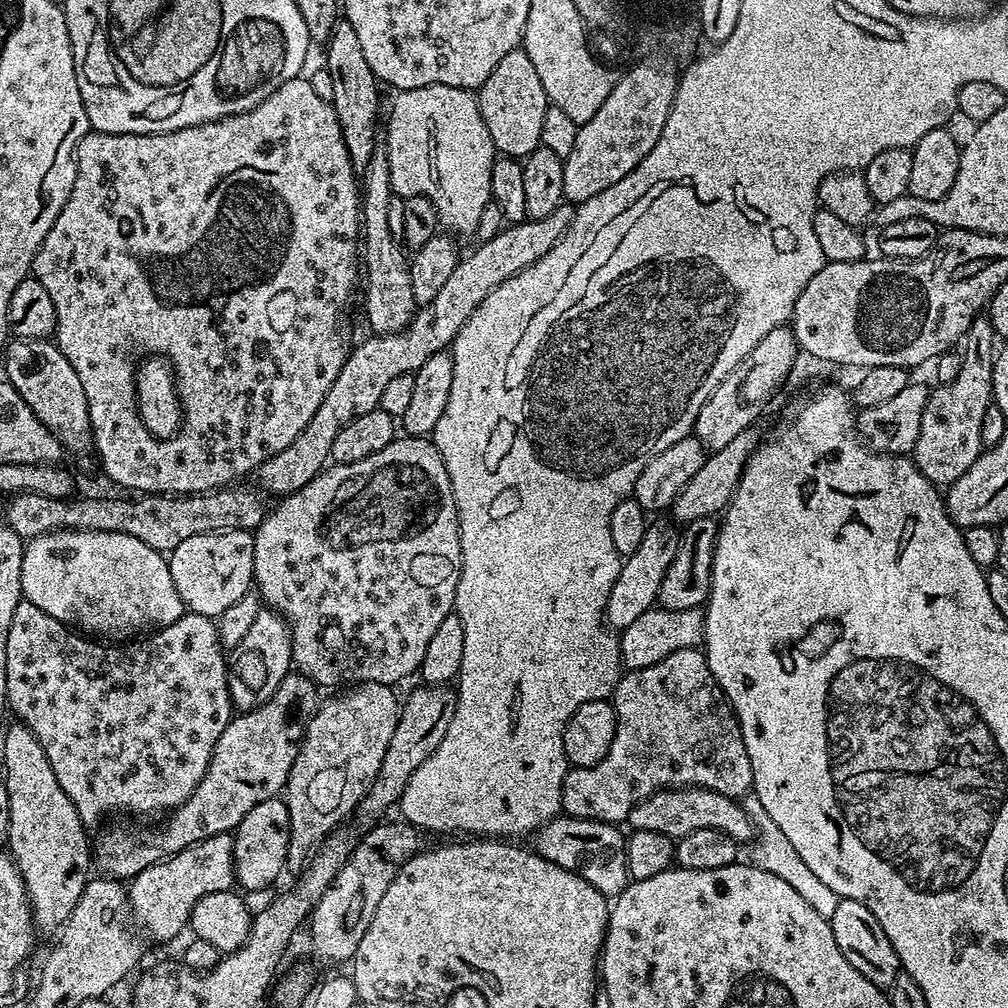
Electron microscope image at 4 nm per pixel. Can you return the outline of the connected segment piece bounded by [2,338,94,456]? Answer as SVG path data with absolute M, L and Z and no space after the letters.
M13 339L3 349L4 372L7 383L34 410L38 422L58 438L65 453L84 456L93 451L90 410L88 409L88 392L84 383L74 374L74 366L66 362L62 350L51 339L17 340Z

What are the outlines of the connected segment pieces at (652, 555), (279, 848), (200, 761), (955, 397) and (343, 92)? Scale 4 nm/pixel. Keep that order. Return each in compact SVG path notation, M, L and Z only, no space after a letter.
M667 519L665 520L660 520L657 524L656 521L649 523L646 538L642 538L638 550L623 557L620 573L618 578L614 578L608 604L604 607L604 618L609 629L622 630L630 626L634 618L646 614L646 610L657 607L662 590L662 578L666 578L666 570L670 570L670 562L674 562L674 554L682 539L681 533Z
M277 798L267 800L266 802L258 802L254 806L254 810L250 810L250 814L246 814L246 818L242 818L242 822L234 830L234 858L236 859L236 879L237 885L241 884L244 892L257 892L260 888L268 888L280 876L280 871L285 871L287 862L288 839L290 838L290 814L287 813L287 806L283 799Z
M21 599L18 610L14 610L14 619L10 621L10 635L6 638L6 690L8 691L8 707L11 715L19 723L25 724L38 738L38 746L46 750L46 758L58 778L58 786L66 790L66 798L74 802L85 826L99 825L107 812L164 812L184 804L194 794L198 782L208 769L210 758L214 754L214 746L218 738L222 738L222 730L232 720L234 709L230 690L228 689L228 666L226 652L216 633L213 617L203 616L197 612L188 612L178 618L170 626L159 629L135 642L124 642L119 646L109 646L96 638L89 638L68 625L58 622L58 618L50 618L46 610L38 610L34 602Z
M987 318L973 320L971 331L980 332L980 341L967 341L968 349L963 349L961 370L954 382L937 383L929 391L926 410L922 412L922 430L918 430L918 442L910 454L921 474L937 486L958 482L982 451L982 417L992 404L994 333Z
M337 19L336 25L332 27L332 33L328 35L326 41L328 49L324 52L323 67L328 70L331 81L334 82L334 96L331 100L332 109L338 118L338 126L342 126L342 142L346 142L346 150L352 159L352 167L363 170L370 162L370 158L378 151L378 132L376 136L376 123L381 123L382 108L380 112L380 91L381 85L376 79L374 70L366 62L366 53L362 51L362 46L358 39L358 34L354 34L354 26L346 19Z

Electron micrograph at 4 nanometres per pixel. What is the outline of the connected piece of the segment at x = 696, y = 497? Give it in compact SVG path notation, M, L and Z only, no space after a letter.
M755 427L747 428L742 434L736 435L727 446L722 446L722 450L705 455L698 474L694 474L694 478L690 478L690 482L686 482L686 486L680 491L676 501L672 503L670 516L673 516L671 519L677 525L687 526L698 518L715 517L717 514L723 513L732 500L732 494L736 491L738 482L742 478L749 456L762 443L762 436L759 436L756 431Z

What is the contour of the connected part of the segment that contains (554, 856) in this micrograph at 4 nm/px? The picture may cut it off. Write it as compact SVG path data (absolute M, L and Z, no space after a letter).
M557 814L536 829L534 851L542 858L562 866L562 870L570 870L586 878L586 882L590 882L590 886L594 886L602 895L615 898L630 883L626 866L626 836L620 830L617 825L601 820Z

